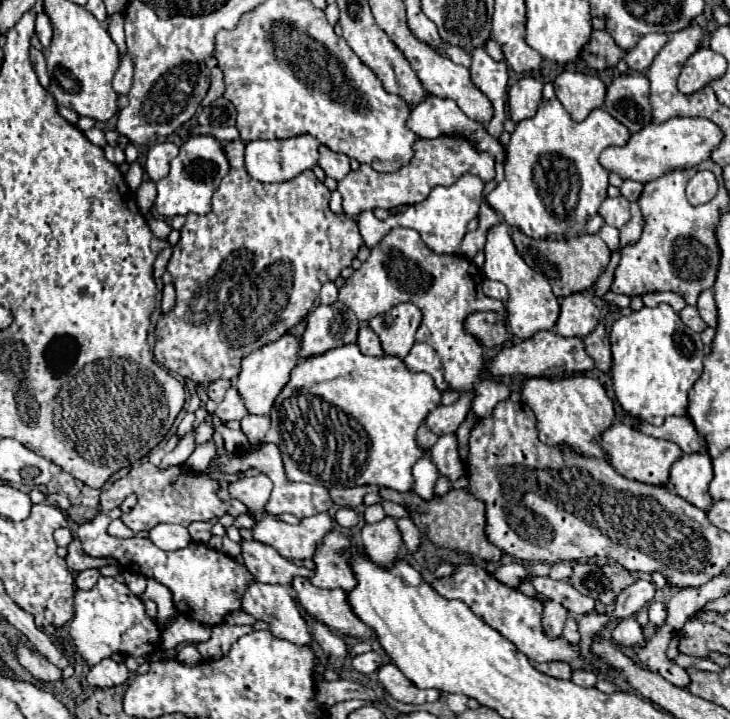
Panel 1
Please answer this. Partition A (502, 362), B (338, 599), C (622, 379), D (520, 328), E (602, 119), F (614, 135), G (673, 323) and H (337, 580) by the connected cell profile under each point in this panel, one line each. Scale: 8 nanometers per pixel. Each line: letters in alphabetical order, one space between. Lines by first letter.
A
B
C G
D
E F
H

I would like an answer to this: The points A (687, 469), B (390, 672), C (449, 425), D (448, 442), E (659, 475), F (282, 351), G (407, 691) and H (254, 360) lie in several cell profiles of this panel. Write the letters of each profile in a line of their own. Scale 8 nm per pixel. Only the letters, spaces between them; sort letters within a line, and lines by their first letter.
A
B G
C
D
E
F H

